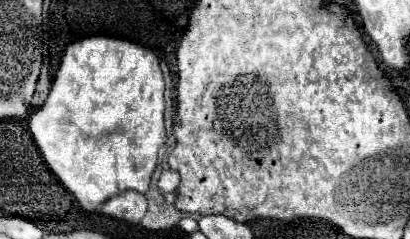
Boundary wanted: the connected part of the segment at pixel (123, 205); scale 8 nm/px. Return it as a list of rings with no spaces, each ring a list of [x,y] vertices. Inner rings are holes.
[[[125,191],[101,205],[101,211],[105,215],[125,219],[129,223],[139,223],[147,211],[147,199],[143,193],[137,191]]]

